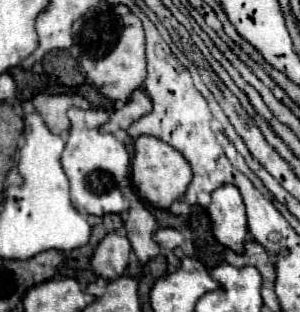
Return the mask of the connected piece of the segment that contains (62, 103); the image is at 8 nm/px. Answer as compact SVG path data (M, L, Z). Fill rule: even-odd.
M38 94L34 96L34 106L42 114L46 126L54 130L54 134L62 134L70 130L70 120L66 116L70 106L78 106L82 110L88 110L90 104L84 100L80 94L58 94L58 96L48 96L48 94Z

